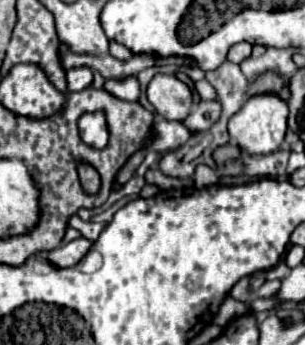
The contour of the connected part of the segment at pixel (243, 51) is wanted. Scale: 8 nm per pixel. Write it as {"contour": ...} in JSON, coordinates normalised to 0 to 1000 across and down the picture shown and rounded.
{"contour":[[[777,125],[777,130],[764,130],[757,142],[751,142],[751,154],[744,154],[744,171],[757,177],[757,183],[790,183],[797,171],[810,171],[816,159],[823,159],[823,125]]]}

